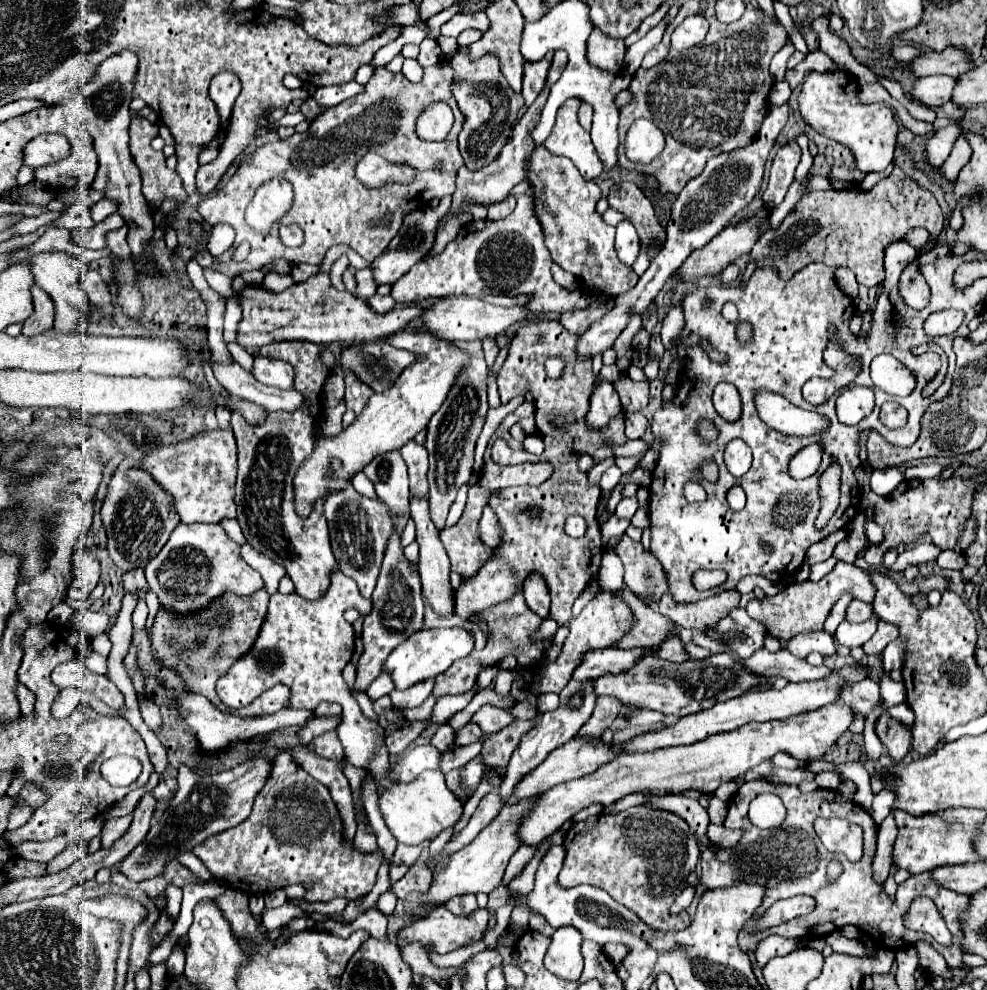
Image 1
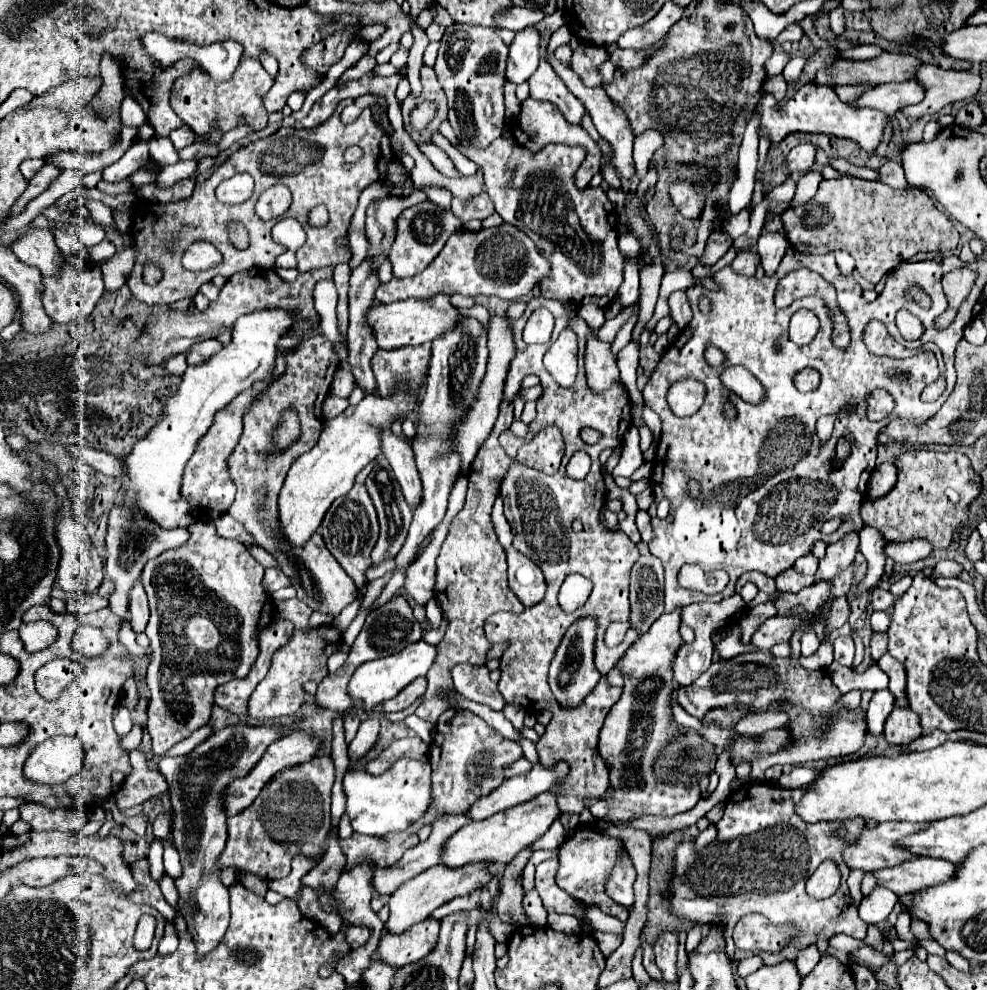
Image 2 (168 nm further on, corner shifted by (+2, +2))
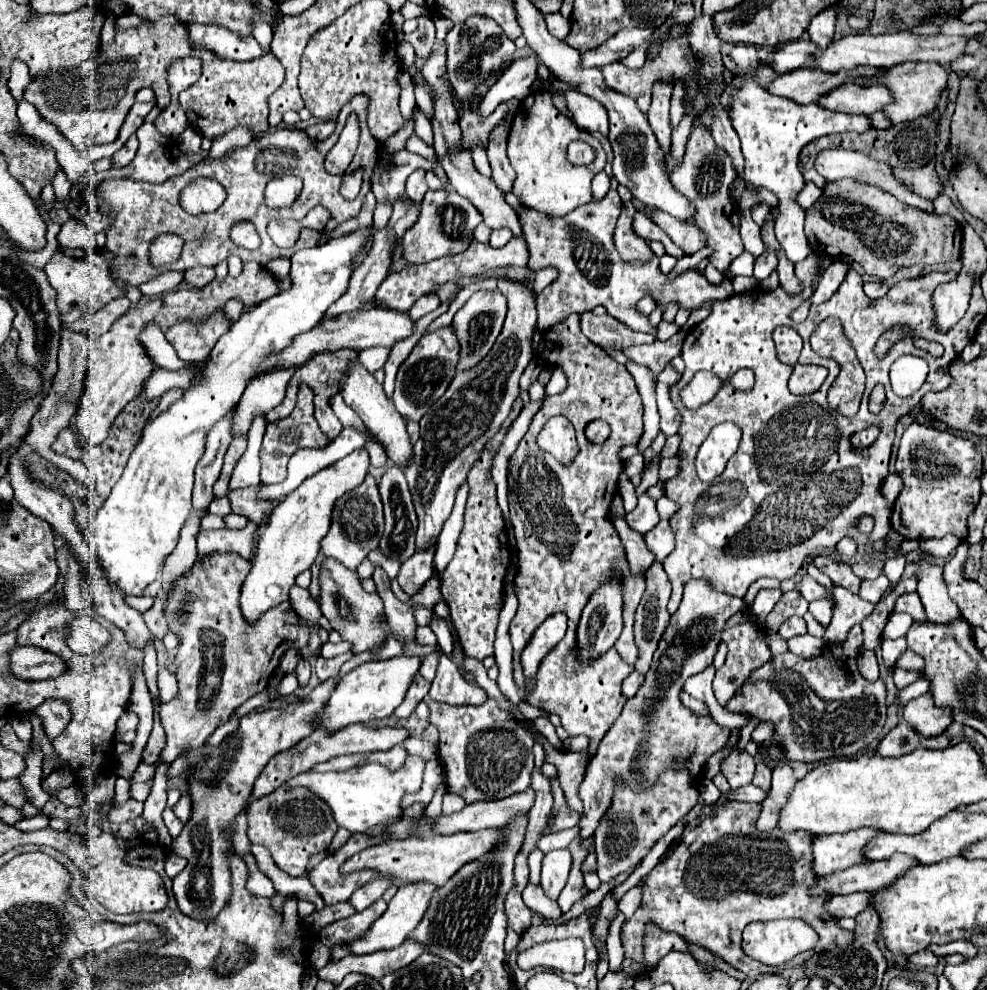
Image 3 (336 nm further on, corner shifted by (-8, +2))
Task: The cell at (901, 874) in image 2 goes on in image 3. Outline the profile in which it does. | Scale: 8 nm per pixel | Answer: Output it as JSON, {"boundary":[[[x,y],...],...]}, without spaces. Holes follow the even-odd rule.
{"boundary":[[[892,854],[892,858],[880,862],[864,862],[850,866],[848,870],[838,870],[828,876],[818,876],[816,884],[812,884],[812,896],[820,894],[850,894],[850,892],[876,892],[890,882],[894,882],[900,874],[904,874],[916,862],[904,854]]]}

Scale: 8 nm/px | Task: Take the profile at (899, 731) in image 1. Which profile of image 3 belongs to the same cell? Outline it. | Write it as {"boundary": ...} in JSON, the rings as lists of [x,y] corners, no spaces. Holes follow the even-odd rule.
{"boundary":[[[926,692],[920,698],[910,700],[902,710],[904,720],[912,722],[916,730],[924,736],[936,736],[942,734],[952,724],[952,714],[944,710],[944,706],[936,706],[932,702],[932,696]]]}

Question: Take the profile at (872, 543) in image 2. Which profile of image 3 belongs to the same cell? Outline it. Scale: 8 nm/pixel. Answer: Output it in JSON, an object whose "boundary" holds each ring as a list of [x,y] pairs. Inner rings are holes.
{"boundary":[[[834,588],[834,616],[826,628],[824,640],[844,640],[852,624],[860,624],[872,612],[872,608],[872,604],[860,600],[858,596],[846,594],[844,588]]]}

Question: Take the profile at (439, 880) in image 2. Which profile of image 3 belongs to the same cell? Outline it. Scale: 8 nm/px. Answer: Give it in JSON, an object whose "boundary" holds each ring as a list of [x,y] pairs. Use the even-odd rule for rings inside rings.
{"boundary":[[[432,884],[400,886],[396,896],[388,902],[388,910],[368,928],[368,932],[364,932],[360,938],[356,938],[352,942],[346,942],[350,954],[360,956],[360,954],[372,954],[378,950],[390,950],[390,948],[400,946],[406,940],[406,936],[420,924],[420,918],[424,916],[424,910],[428,908],[428,902],[430,902],[430,896],[434,890],[436,890],[436,886],[432,886]]]}

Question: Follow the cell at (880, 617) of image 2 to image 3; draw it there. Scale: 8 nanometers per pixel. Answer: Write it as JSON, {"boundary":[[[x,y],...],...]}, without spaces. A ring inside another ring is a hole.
{"boundary":[[[892,612],[882,636],[884,636],[884,638],[900,638],[900,636],[906,636],[906,632],[908,632],[910,626],[912,626],[912,622],[914,622],[914,620],[912,620],[910,614]]]}

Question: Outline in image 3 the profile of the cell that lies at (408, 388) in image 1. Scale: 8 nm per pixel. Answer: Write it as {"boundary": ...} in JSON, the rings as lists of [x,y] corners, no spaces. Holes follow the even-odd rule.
{"boundary":[[[364,448],[354,450],[334,466],[328,466],[318,474],[314,474],[312,478],[306,478],[292,494],[286,496],[282,504],[274,508],[268,526],[260,534],[252,568],[242,584],[240,610],[246,622],[256,624],[266,610],[288,600],[288,592],[294,586],[296,576],[308,570],[320,552],[320,540],[330,530],[330,514],[336,498],[360,486],[360,482],[368,472],[368,464],[370,464],[368,452]]]}

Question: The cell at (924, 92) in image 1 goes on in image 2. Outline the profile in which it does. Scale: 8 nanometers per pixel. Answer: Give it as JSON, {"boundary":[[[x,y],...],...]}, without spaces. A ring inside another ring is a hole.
{"boundary":[[[912,78],[912,80],[900,82],[900,84],[876,86],[874,90],[860,96],[860,100],[856,102],[856,108],[870,106],[870,108],[882,110],[888,116],[894,116],[894,112],[902,110],[904,106],[922,102],[922,94],[926,94],[926,90],[922,90],[922,84],[914,82],[914,78]]]}

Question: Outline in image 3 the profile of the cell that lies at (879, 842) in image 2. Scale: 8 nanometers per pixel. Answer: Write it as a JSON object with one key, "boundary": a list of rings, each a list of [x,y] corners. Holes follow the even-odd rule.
{"boundary":[[[860,828],[848,834],[824,834],[820,838],[814,838],[812,840],[812,856],[814,856],[812,870],[816,870],[818,876],[824,876],[824,874],[832,874],[838,870],[846,870],[848,866],[866,862],[860,850],[876,834],[880,832],[872,828]]]}

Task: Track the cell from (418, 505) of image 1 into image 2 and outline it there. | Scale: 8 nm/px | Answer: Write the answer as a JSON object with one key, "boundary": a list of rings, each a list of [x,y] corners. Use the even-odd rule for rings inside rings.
{"boundary":[[[386,432],[382,436],[382,454],[388,458],[400,486],[404,492],[404,498],[412,510],[416,510],[418,502],[422,502],[422,480],[418,478],[418,468],[414,462],[412,448],[396,438],[392,432]]]}

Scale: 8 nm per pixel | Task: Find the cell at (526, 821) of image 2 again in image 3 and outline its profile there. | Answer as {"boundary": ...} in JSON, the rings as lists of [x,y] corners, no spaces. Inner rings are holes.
{"boundary":[[[480,830],[480,832],[462,832],[452,836],[434,836],[434,838],[404,838],[404,840],[386,840],[382,844],[364,848],[362,852],[354,854],[340,866],[340,874],[348,876],[356,870],[374,870],[382,878],[390,878],[394,884],[416,884],[416,882],[428,882],[442,886],[460,866],[466,862],[480,858],[482,854],[496,848],[500,842],[502,832],[500,830]]]}

